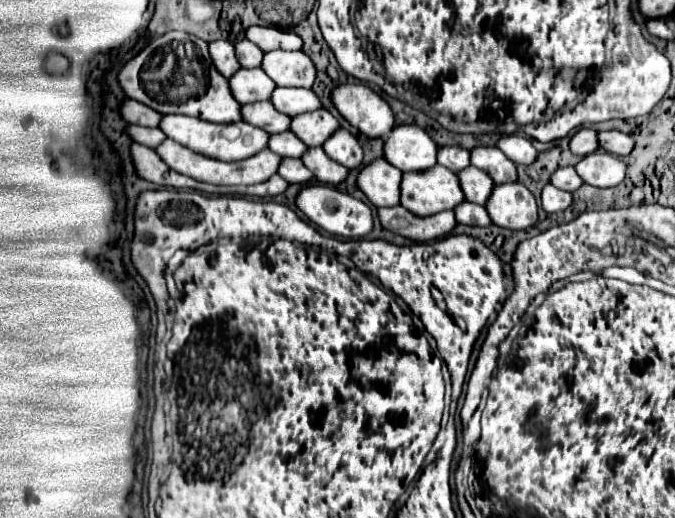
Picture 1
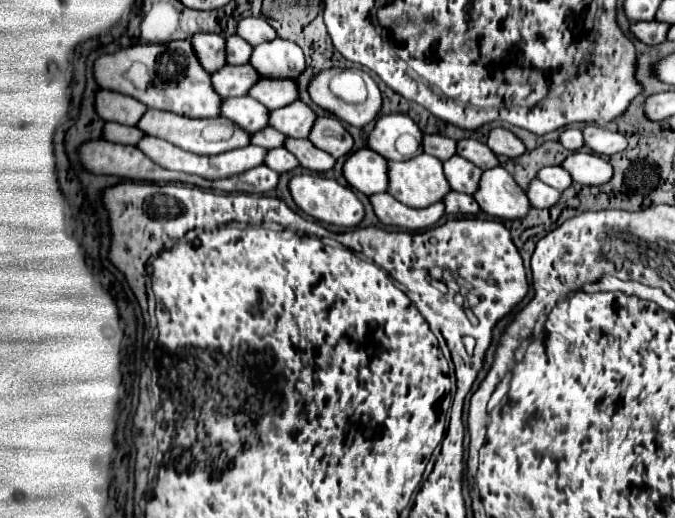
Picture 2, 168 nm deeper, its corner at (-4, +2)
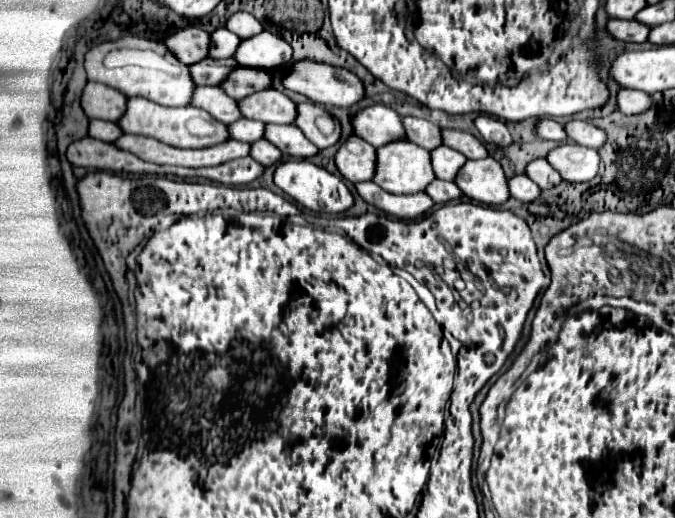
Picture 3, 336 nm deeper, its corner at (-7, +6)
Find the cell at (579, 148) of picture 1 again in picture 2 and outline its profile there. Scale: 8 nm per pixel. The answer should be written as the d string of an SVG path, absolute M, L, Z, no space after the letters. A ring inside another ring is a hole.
M565 129L565 131L561 133L559 143L561 143L565 149L569 149L569 151L579 151L579 149L585 145L583 133L581 133L579 129Z

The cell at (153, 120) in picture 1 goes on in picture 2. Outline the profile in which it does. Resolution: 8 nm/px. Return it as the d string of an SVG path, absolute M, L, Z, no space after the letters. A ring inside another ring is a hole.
M109 89L97 91L95 107L99 117L103 117L105 121L115 121L123 125L137 125L147 111L147 107L141 101Z

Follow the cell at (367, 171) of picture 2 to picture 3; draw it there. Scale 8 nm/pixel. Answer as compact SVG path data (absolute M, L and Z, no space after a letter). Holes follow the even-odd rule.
M350 135L348 141L336 151L334 163L344 179L352 179L350 183L370 181L376 167L376 149L364 139Z

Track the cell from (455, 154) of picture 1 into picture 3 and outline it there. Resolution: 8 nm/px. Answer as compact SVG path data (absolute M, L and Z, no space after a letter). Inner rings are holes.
M402 117L402 127L406 131L406 139L414 141L416 145L432 151L438 145L442 145L440 141L440 127L426 121L426 119L418 119L418 117Z

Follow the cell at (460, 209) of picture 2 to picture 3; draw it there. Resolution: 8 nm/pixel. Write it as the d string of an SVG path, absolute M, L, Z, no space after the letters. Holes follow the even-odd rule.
M434 179L426 189L424 189L434 203L450 203L454 199L460 197L460 189L456 189L456 185L452 181L442 181L442 179Z

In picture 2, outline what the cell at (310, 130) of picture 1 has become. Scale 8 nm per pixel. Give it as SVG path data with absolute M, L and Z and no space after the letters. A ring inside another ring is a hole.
M295 101L293 105L287 105L285 109L271 111L269 121L271 121L271 127L285 133L287 137L307 139L317 121L317 113L303 101ZM295 131L299 131L299 133L295 133Z

